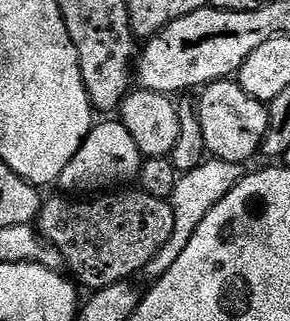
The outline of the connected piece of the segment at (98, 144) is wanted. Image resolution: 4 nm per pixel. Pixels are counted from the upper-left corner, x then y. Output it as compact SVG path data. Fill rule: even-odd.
M119 120L98 121L83 140L79 152L71 156L71 164L67 164L67 168L63 168L57 177L56 185L62 186L65 189L62 191L69 196L89 196L94 192L121 188L140 175L142 161L139 148L135 148L135 140L131 140L131 132L127 132Z

